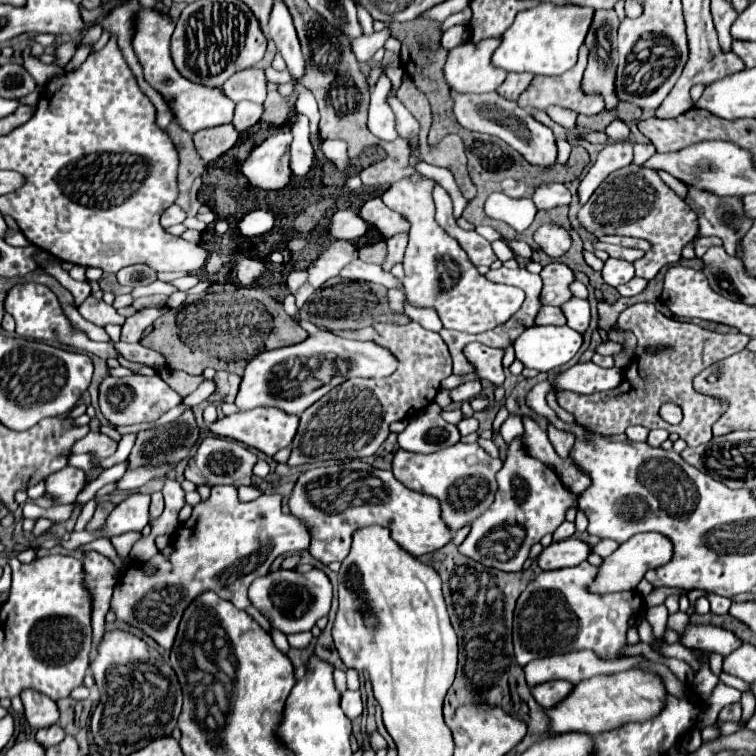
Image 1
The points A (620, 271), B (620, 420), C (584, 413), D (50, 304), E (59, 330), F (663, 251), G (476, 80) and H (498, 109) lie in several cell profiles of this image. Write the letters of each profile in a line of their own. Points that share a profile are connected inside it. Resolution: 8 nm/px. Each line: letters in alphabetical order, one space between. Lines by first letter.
A
B C
D E
F
G
H

